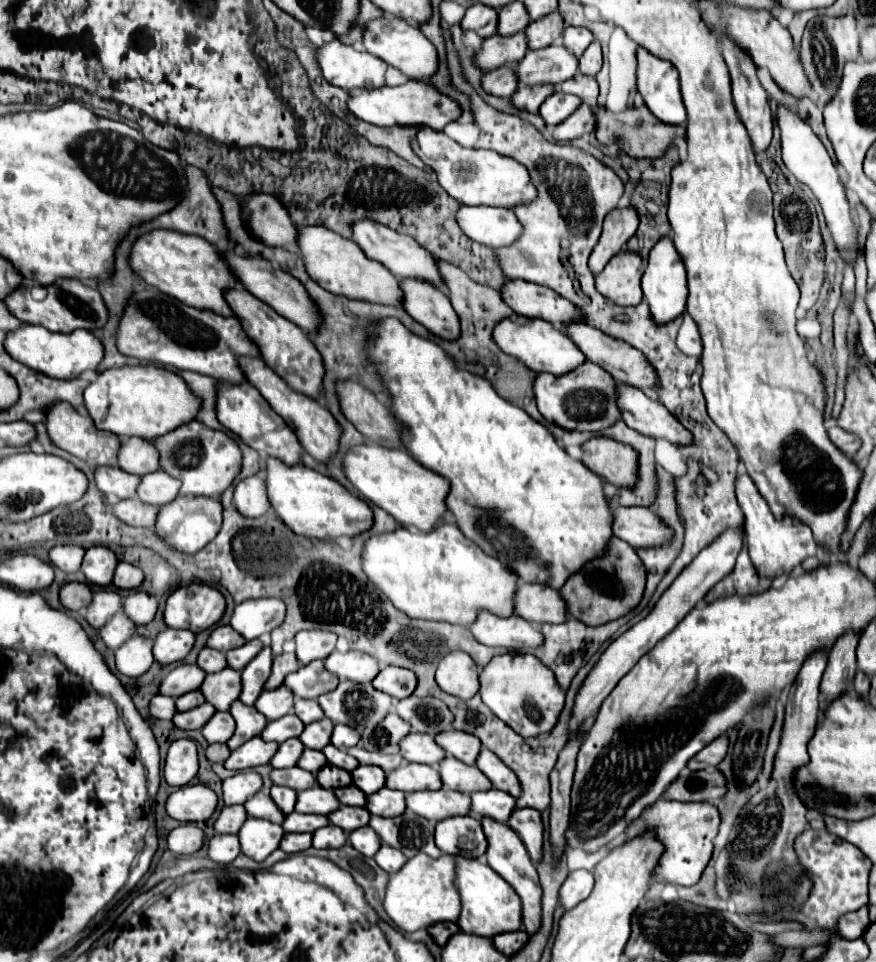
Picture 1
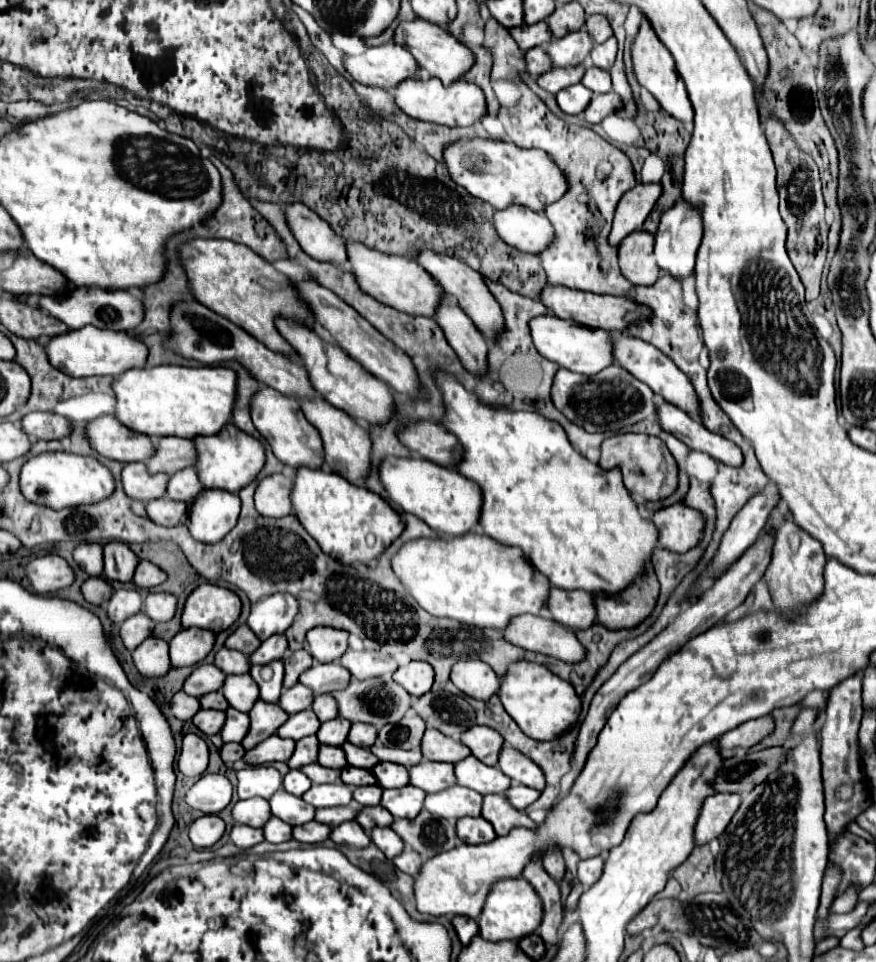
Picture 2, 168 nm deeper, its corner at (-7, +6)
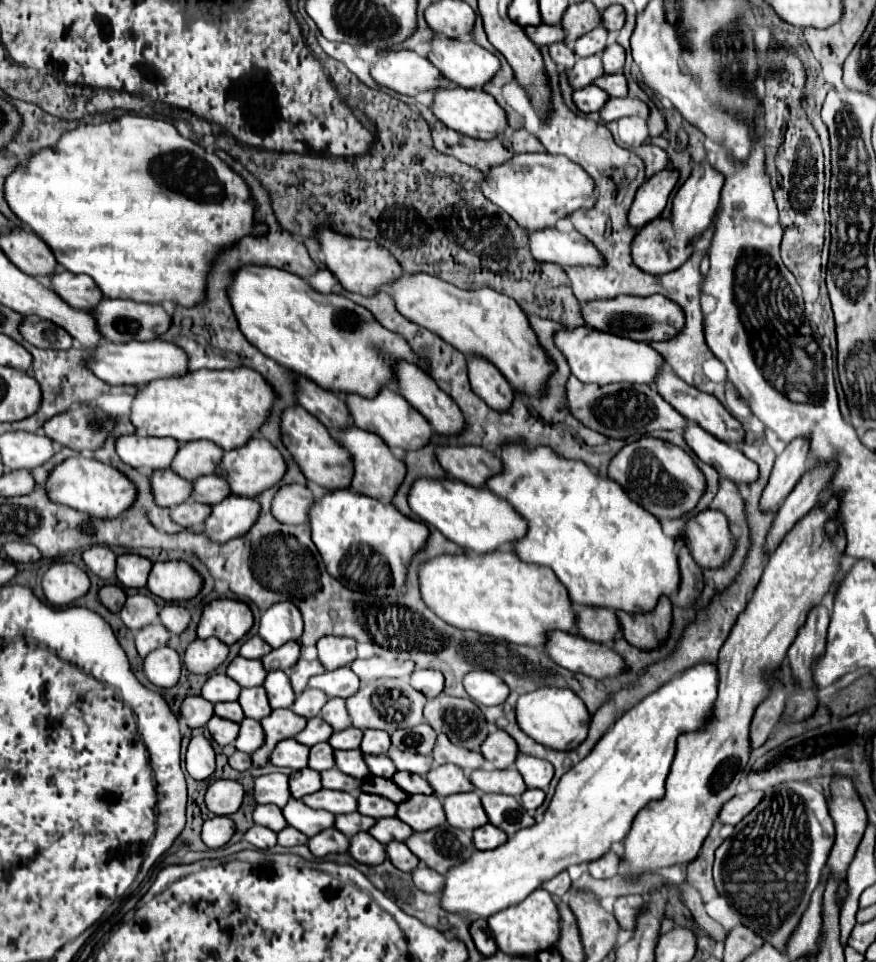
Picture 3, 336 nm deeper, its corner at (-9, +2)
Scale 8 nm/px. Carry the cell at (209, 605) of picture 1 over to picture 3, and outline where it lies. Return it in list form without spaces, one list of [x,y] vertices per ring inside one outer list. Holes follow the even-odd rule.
[[[213,600],[201,616],[197,636],[199,638],[219,638],[227,646],[241,640],[253,626],[253,614],[245,602],[239,600]]]

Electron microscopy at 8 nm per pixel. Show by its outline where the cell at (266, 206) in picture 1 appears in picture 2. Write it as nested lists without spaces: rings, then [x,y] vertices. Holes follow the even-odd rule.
[[[303,204],[285,206],[285,218],[299,246],[315,260],[343,264],[347,260],[345,240],[337,238],[325,220]]]

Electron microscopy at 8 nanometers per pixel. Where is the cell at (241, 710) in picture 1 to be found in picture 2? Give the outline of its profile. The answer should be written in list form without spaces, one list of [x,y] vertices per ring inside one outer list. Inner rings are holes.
[[[257,700],[249,712],[249,718],[251,718],[249,732],[241,742],[245,750],[251,750],[255,744],[259,744],[261,740],[275,734],[277,728],[289,718],[289,714],[285,714],[277,704]]]

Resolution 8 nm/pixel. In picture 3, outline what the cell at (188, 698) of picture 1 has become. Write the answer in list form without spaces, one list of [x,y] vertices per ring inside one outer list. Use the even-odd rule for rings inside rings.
[[[221,702],[221,704],[215,704],[215,716],[231,720],[231,722],[237,722],[237,724],[245,718],[239,702]]]

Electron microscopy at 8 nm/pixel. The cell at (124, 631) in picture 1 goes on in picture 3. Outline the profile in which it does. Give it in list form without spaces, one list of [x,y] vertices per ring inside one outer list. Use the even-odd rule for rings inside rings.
[[[155,622],[155,624],[145,626],[143,630],[139,630],[135,634],[135,644],[137,644],[139,656],[145,658],[157,646],[165,646],[169,642],[169,638],[171,638],[171,634],[169,634],[169,630],[165,630],[165,626],[161,622]]]

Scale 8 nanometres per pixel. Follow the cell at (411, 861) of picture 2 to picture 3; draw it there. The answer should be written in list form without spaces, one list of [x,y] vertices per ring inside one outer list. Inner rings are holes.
[[[419,864],[419,868],[415,868],[411,876],[413,876],[415,886],[427,894],[441,894],[441,886],[445,886],[445,878],[429,870],[425,864]]]

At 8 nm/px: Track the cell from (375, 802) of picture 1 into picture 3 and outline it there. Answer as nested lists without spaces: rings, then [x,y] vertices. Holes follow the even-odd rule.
[[[409,796],[407,802],[397,806],[397,818],[409,824],[415,832],[431,830],[433,826],[441,826],[445,822],[445,812],[441,810],[441,802],[437,796]]]

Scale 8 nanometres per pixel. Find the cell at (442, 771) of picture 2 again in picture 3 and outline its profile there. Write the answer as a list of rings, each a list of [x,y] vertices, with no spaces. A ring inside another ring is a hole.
[[[445,764],[445,766],[435,766],[427,774],[429,784],[433,786],[437,798],[447,798],[449,794],[457,792],[475,792],[477,788],[469,782],[469,776],[455,764]]]

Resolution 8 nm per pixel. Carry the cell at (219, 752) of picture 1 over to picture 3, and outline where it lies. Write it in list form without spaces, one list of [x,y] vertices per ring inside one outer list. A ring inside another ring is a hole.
[[[235,752],[231,758],[229,758],[229,764],[231,768],[239,770],[239,772],[245,772],[251,768],[251,756],[245,754],[245,752]]]

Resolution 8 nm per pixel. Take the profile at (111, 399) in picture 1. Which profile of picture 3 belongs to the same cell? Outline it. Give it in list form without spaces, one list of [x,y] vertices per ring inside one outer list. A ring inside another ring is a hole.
[[[251,368],[197,370],[181,378],[153,380],[133,400],[131,422],[149,436],[171,436],[177,442],[211,440],[223,450],[243,446],[267,422],[275,390]]]

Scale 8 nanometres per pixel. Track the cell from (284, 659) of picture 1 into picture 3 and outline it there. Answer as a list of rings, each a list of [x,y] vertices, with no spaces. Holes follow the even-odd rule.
[[[299,660],[291,672],[289,672],[289,678],[291,678],[291,684],[293,684],[293,690],[295,694],[301,694],[305,688],[307,688],[307,682],[311,676],[315,674],[323,674],[325,668],[321,666],[319,660],[313,660],[313,662],[305,662],[305,660]]]

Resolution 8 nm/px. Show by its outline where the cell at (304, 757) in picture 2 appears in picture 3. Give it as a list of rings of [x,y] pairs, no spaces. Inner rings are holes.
[[[321,742],[321,744],[311,748],[309,768],[317,770],[317,772],[323,772],[323,770],[329,770],[333,766],[335,766],[335,762],[333,762],[333,748],[327,742]]]

